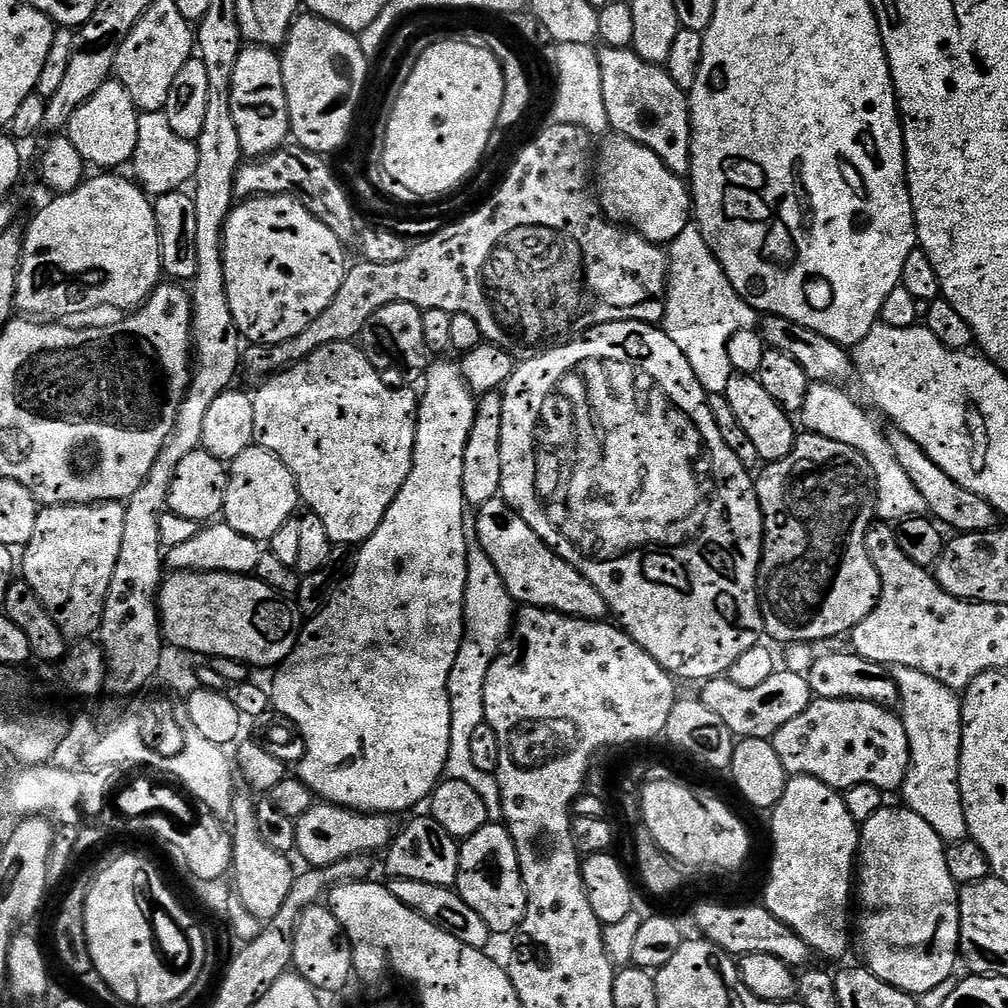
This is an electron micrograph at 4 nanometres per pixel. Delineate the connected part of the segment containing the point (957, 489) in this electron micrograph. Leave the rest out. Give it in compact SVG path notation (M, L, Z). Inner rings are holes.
M899 430L889 431L887 437L894 450L894 458L898 458L898 464L902 466L902 470L906 470L906 476L910 478L910 482L914 482L914 486L918 486L918 494L922 494L922 498L926 498L928 512L945 529L953 528L951 530L953 533L963 534L965 532L990 532L997 527L996 508L990 506L990 502L986 502L986 498L974 494L974 490L966 490L966 486L954 482L954 478L950 478L950 474L946 474L939 468L924 453L922 446L918 446L918 442L914 442L914 438L910 438Z

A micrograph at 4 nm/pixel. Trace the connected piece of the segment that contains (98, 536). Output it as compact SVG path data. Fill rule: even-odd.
M115 500L105 504L50 504L36 513L34 534L22 548L22 579L34 586L42 606L50 610L69 642L95 637L100 631L110 578L114 578L118 550L122 550L123 521L124 504Z

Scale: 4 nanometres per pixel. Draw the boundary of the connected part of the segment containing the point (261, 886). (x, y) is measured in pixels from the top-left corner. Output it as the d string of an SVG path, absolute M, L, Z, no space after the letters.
M237 795L232 801L230 816L231 819L236 819L236 825L231 825L230 828L232 833L231 875L236 876L235 899L240 900L242 906L246 906L246 910L250 910L250 914L254 914L256 920L267 922L274 918L274 914L278 914L278 910L282 910L282 902L286 902L286 894L290 894L290 886L294 879L292 864L274 845L268 844L259 822L256 821L256 804L250 797Z

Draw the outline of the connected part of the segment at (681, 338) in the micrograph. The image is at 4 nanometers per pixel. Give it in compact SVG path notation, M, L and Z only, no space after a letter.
M694 222L688 223L686 230L674 238L668 253L668 297L666 298L666 314L662 321L664 333L670 338L674 338L674 343L678 345L678 350L686 354L686 362L690 362L690 367L694 369L694 375L698 382L709 394L722 394L734 375L732 363L730 362L730 338L738 334L738 330L750 330L756 328L758 324L758 313L755 308L751 308L746 301L734 290L730 278L722 270L718 258L710 250L706 238L702 238L702 230Z

